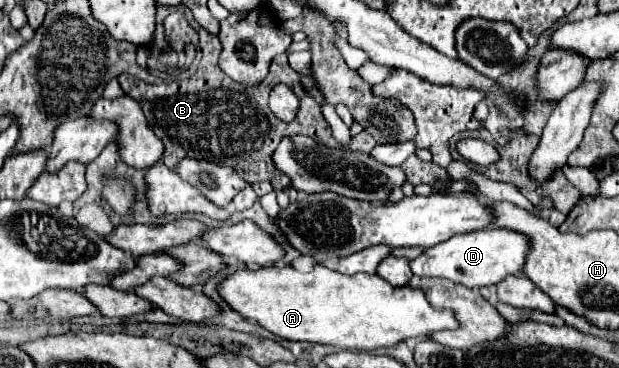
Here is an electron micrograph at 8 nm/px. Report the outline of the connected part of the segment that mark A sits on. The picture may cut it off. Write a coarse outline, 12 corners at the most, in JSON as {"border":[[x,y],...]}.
{"border":[[324,265],[240,269],[220,297],[350,351],[456,329],[420,289]]}

